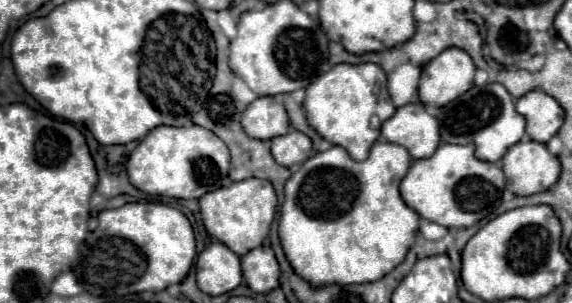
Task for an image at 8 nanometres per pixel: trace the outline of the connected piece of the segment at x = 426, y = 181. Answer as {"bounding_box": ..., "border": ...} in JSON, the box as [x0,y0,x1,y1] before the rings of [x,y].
{"bounding_box":[401,144,505,228],"border":[[[441,144],[431,158],[415,160],[401,180],[401,198],[421,218],[445,228],[467,228],[493,212],[505,188],[499,164],[475,158],[473,144]]]}

